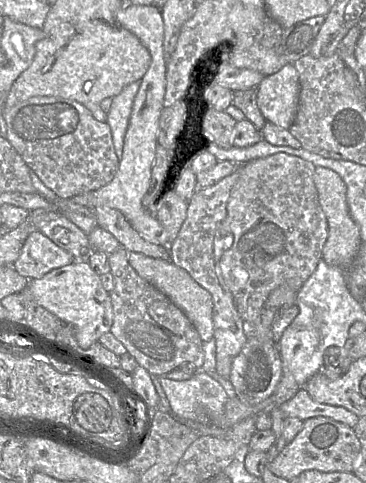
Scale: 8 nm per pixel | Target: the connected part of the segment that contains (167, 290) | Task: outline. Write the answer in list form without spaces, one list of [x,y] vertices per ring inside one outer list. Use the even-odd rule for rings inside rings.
[[[128,252],[127,259],[142,279],[163,293],[174,305],[183,311],[203,342],[213,338],[214,325],[211,294],[201,287],[187,271],[176,266],[171,260],[152,258],[142,253]]]

